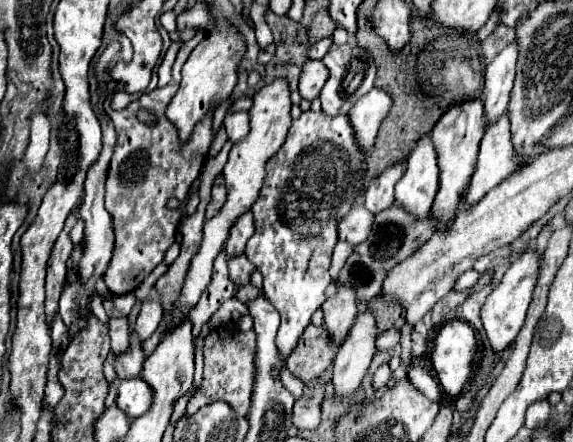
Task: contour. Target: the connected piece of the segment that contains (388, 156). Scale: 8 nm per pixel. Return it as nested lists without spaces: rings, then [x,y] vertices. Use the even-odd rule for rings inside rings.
[[[416,16],[412,18],[412,40],[408,42],[408,46],[404,46],[400,54],[392,54],[388,46],[384,44],[384,40],[376,38],[376,34],[372,32],[374,32],[372,26],[364,26],[364,24],[358,26],[356,42],[362,50],[368,50],[368,54],[372,54],[378,66],[374,86],[380,90],[386,90],[386,94],[394,102],[390,114],[382,120],[382,126],[376,136],[376,144],[366,160],[368,176],[376,178],[388,166],[396,164],[402,158],[408,158],[418,138],[424,134],[430,134],[438,118],[452,104],[456,102],[460,104],[460,102],[478,98],[482,94],[486,62],[492,62],[492,58],[496,58],[496,54],[504,46],[516,40],[516,30],[500,24],[482,42],[482,48],[480,48],[480,40],[474,34],[458,36],[458,30],[442,28],[442,26],[432,24],[430,20],[424,22],[424,18]],[[408,100],[410,100],[410,112],[408,112]]]

